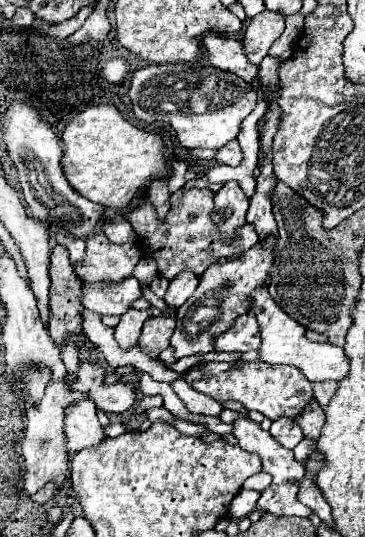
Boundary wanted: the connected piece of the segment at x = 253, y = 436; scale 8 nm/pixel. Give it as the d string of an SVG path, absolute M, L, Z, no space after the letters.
M237 418L233 420L233 436L239 440L239 446L247 452L255 452L261 456L263 460L263 472L269 472L273 476L271 486L261 492L261 498L257 502L257 506L263 512L271 512L271 514L279 514L279 516L309 516L311 510L307 510L299 500L297 500L297 490L299 490L299 478L303 478L305 474L305 466L301 462L295 460L293 450L283 448L269 432L261 430L257 422L249 420L249 418Z

